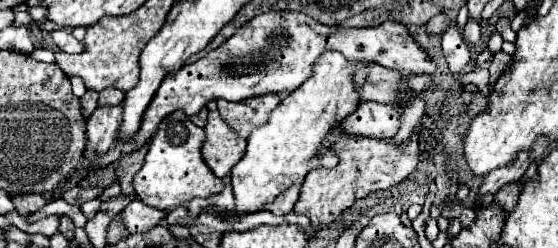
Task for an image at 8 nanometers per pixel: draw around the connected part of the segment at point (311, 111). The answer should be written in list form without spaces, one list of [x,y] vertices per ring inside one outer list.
[[[324,51],[314,63],[310,79],[284,97],[270,113],[268,121],[250,133],[244,157],[232,167],[234,211],[220,211],[216,207],[206,207],[206,211],[216,217],[244,217],[262,211],[286,187],[294,183],[300,185],[308,171],[318,167],[318,159],[328,151],[322,141],[330,127],[356,111],[360,95],[354,85],[354,75],[370,65],[372,63],[350,61],[340,51]]]

